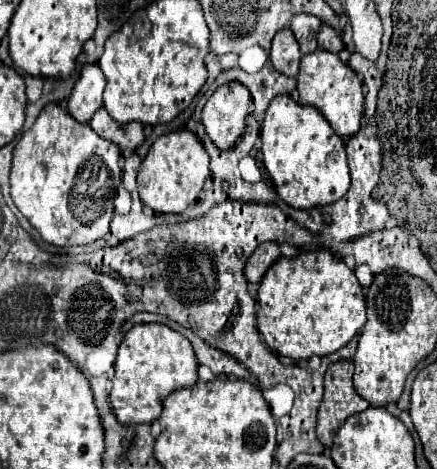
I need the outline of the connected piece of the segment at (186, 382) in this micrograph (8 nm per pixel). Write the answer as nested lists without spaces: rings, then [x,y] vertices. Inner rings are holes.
[[[164,324],[132,326],[116,356],[110,400],[120,424],[150,424],[162,412],[162,400],[176,388],[194,386],[198,380],[198,362],[186,336]]]

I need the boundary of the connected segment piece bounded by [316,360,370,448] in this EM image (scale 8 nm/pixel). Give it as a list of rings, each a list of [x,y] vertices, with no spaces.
[[[338,360],[326,370],[324,398],[318,408],[316,424],[316,434],[324,448],[330,448],[334,444],[334,434],[348,416],[362,412],[370,406],[364,398],[356,394],[352,386],[352,372],[352,360]]]

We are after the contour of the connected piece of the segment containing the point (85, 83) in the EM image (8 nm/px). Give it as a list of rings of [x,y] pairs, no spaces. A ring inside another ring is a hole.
[[[86,64],[68,98],[68,112],[74,120],[88,124],[96,110],[102,108],[102,92],[106,80],[98,64]]]

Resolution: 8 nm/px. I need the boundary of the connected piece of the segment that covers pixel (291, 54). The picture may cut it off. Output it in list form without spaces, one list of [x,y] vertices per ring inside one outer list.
[[[282,28],[272,40],[272,48],[270,48],[272,66],[278,72],[296,78],[298,76],[300,58],[302,58],[302,52],[300,52],[300,46],[298,46],[292,30],[290,28]]]

